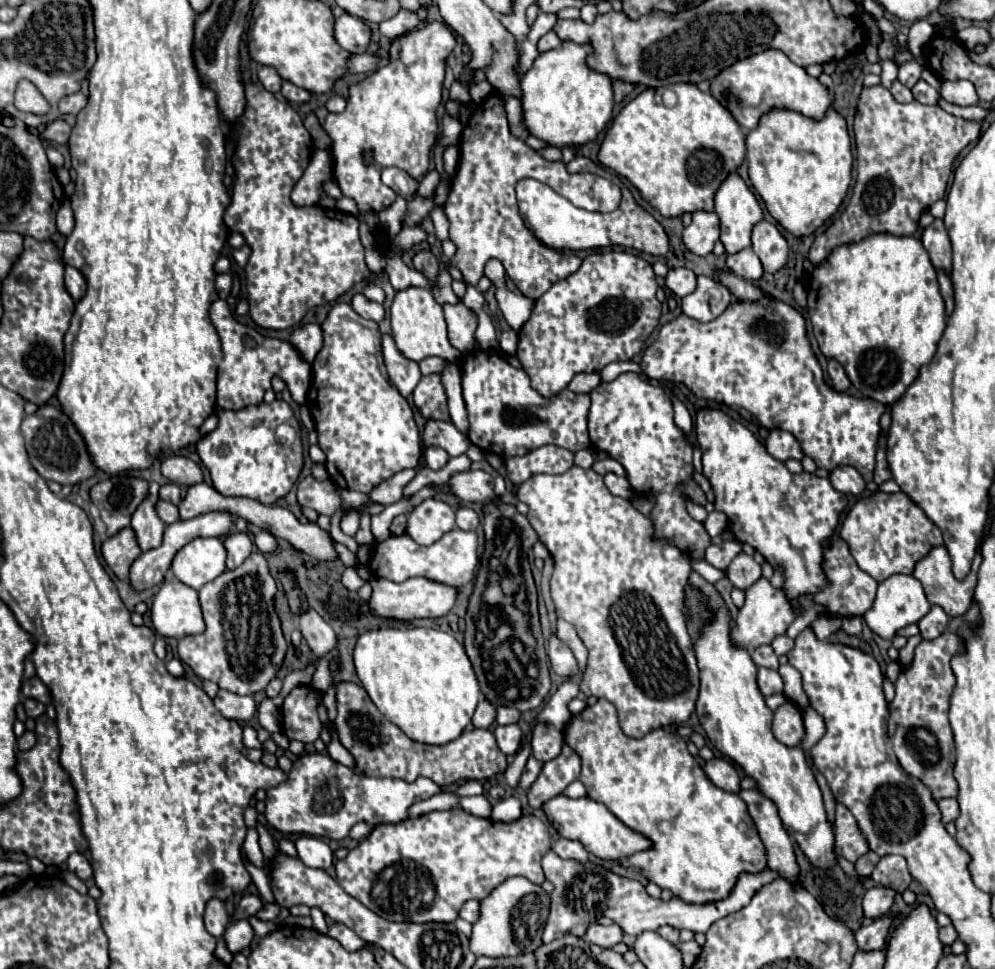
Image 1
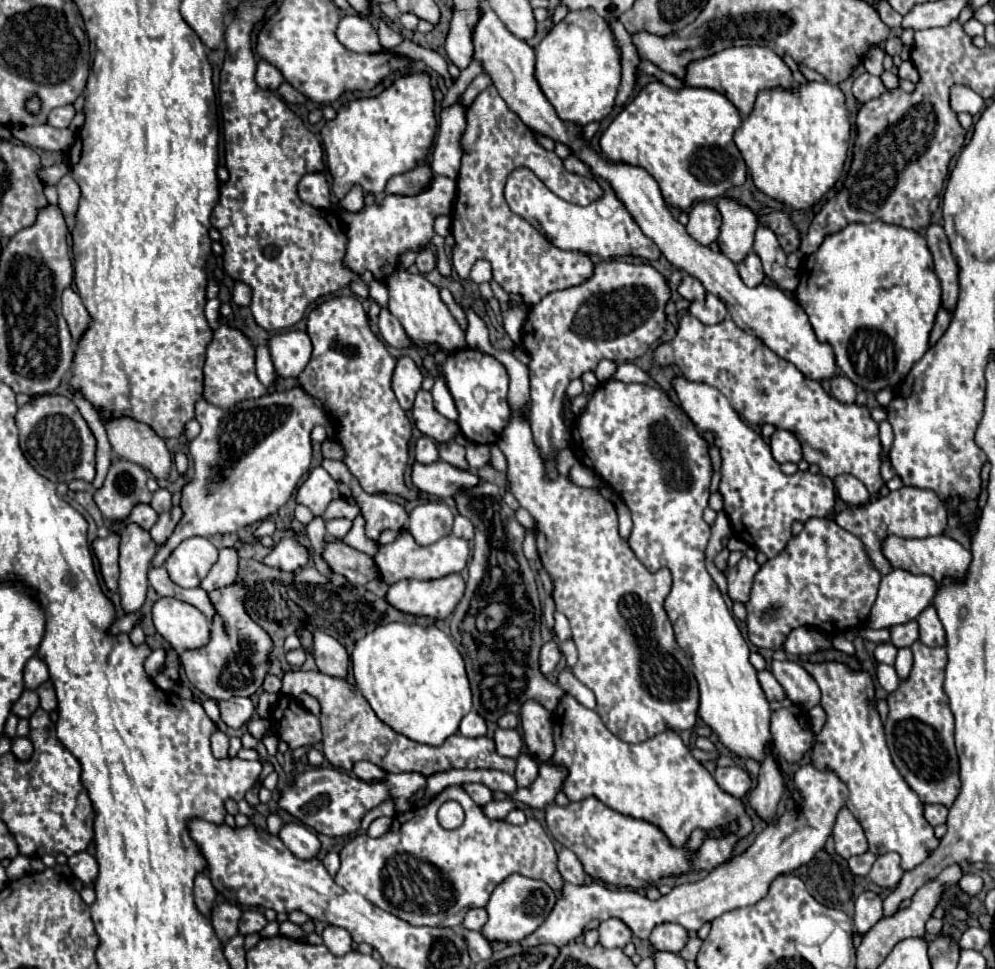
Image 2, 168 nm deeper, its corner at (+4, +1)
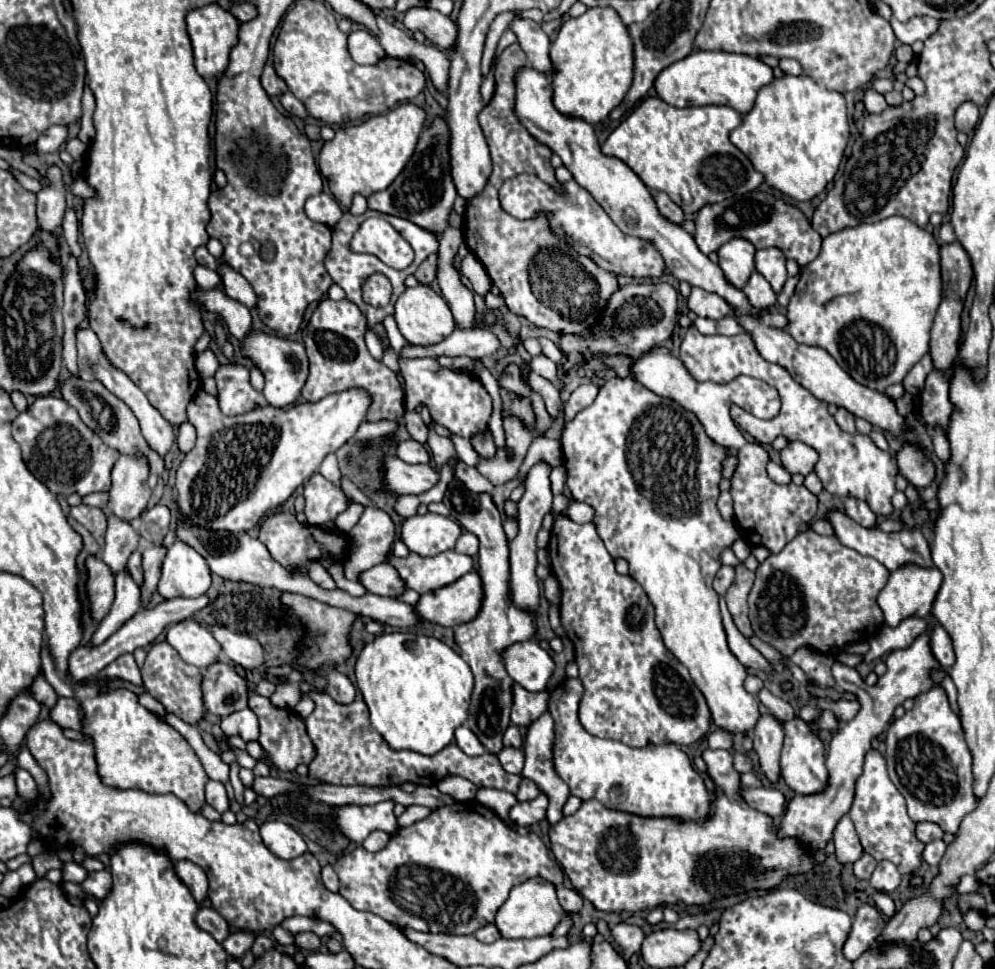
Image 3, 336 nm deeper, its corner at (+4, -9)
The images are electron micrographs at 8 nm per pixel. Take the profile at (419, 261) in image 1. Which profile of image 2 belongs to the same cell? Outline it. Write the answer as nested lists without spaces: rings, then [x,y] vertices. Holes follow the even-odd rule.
[[[430,249],[420,251],[420,255],[418,255],[418,259],[416,259],[416,265],[418,265],[420,273],[430,273],[430,271],[434,269],[434,265],[436,265],[436,257],[434,257],[434,253],[432,253]]]

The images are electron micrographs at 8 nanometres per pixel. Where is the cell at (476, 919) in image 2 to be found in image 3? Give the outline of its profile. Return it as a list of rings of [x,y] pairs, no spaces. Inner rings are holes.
[[[486,925],[486,927],[482,927],[482,929],[478,929],[476,933],[474,933],[474,937],[478,939],[478,941],[482,941],[482,943],[494,943],[496,939],[500,939],[500,931],[496,929],[496,925]]]

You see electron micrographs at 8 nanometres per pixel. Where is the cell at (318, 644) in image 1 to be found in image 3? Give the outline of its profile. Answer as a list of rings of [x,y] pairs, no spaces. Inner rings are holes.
[[[332,669],[332,671],[328,671],[326,679],[328,679],[328,695],[330,695],[336,703],[348,705],[348,703],[354,701],[356,689],[354,689],[352,681],[350,681],[344,673],[340,673],[338,669]]]

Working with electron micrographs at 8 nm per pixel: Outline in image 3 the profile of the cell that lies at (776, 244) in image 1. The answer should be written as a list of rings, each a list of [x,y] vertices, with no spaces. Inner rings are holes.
[[[760,249],[756,251],[756,271],[764,275],[764,279],[772,285],[776,293],[784,287],[788,273],[786,273],[786,257],[780,249]]]

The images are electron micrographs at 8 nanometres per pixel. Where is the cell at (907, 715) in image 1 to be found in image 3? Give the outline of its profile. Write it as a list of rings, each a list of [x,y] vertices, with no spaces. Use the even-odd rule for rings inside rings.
[[[934,687],[928,693],[922,693],[914,699],[914,709],[908,711],[902,719],[894,719],[886,731],[886,763],[890,781],[902,793],[908,805],[908,815],[914,823],[932,821],[940,825],[946,833],[956,833],[962,819],[972,813],[978,805],[974,795],[974,777],[972,777],[972,753],[964,741],[964,731],[960,719],[948,705],[948,697],[942,687]]]

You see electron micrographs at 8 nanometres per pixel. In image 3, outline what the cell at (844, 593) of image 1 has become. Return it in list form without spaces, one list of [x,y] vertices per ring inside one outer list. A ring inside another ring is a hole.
[[[812,529],[798,533],[780,553],[770,555],[756,569],[756,581],[748,597],[750,623],[762,641],[774,645],[784,657],[790,657],[800,647],[816,649],[818,653],[836,657],[842,645],[872,639],[884,627],[882,609],[876,603],[880,589],[886,585],[890,571],[872,557],[844,547],[836,537],[824,537]]]

